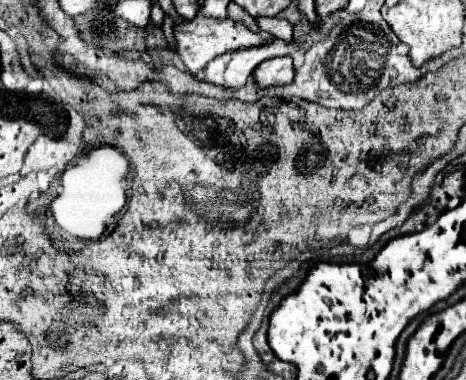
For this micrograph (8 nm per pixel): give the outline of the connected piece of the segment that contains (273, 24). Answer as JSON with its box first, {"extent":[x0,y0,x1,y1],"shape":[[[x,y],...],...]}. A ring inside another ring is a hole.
{"extent":[257,18,293,42],"shape":[[[259,18],[257,24],[263,32],[269,32],[275,38],[281,38],[285,42],[293,40],[293,24],[283,18]]]}

